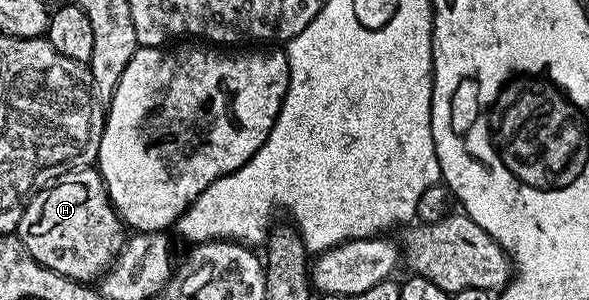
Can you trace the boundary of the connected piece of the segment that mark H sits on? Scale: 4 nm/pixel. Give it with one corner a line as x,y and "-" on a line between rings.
94,166
66,171
54,183
36,190
27,202
17,238
37,262
70,279
95,281
115,262
125,242
125,224
111,204
107,187

